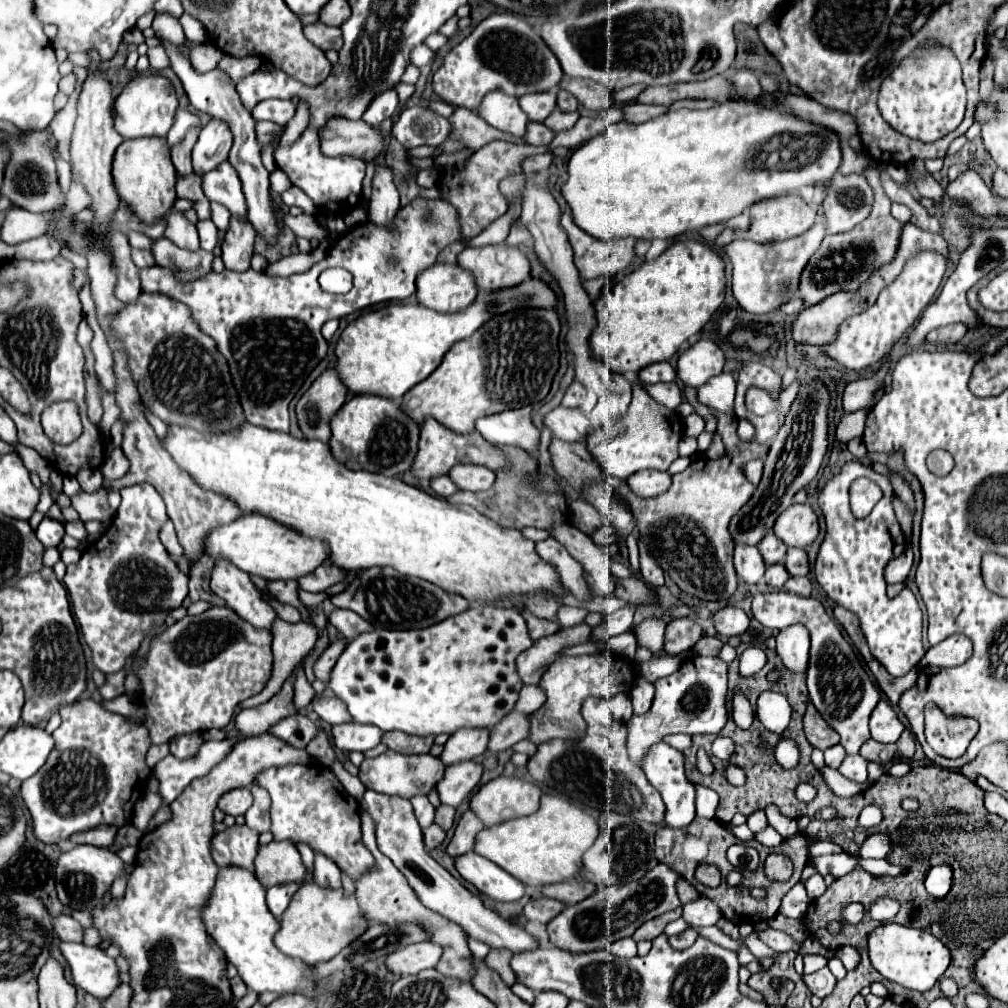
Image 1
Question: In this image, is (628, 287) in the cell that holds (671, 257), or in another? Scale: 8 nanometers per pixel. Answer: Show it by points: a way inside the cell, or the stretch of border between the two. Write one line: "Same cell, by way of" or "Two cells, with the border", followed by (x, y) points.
Same cell, by way of (673, 268), (635, 281)

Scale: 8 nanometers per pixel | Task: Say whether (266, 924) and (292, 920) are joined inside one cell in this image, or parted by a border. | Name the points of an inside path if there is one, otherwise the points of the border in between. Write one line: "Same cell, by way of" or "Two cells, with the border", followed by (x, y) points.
Two cells, with the border (280, 920), (280, 930), (274, 936), (274, 944), (278, 947), (278, 950), (290, 958), (300, 959), (302, 962), (313, 967)

